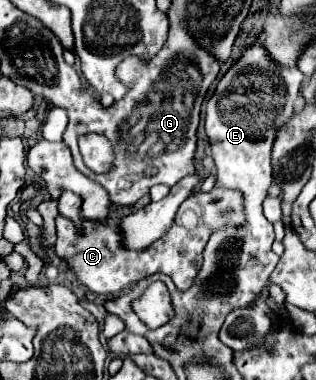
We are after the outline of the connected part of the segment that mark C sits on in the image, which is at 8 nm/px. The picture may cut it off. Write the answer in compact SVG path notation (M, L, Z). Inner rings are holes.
M215 187L210 192L193 192L177 210L175 224L167 230L167 234L151 244L151 248L142 251L123 250L118 246L118 237L121 237L119 221L111 217L105 222L83 222L85 234L75 236L73 222L65 216L57 216L57 248L55 252L67 260L69 268L77 274L77 280L95 294L117 294L125 288L137 284L139 280L163 272L171 276L179 292L189 290L195 284L195 278L203 264L203 248L213 234L213 230L223 228L227 224L243 226L245 212L243 212L243 194L237 190ZM223 208L233 208L233 214L225 218L221 212Z

